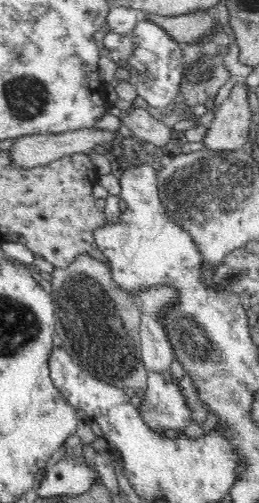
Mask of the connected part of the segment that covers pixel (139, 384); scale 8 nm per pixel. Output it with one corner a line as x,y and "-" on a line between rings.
79,254
65,268
55,268
47,278
52,286
51,301
53,301
53,308
55,308
53,310
55,332
75,364
100,382
119,388
129,387
145,390
147,386
145,381
146,367
139,354
142,312
135,293
121,289
111,277
111,267
87,254

